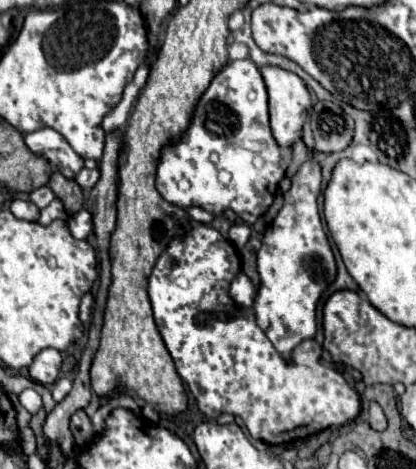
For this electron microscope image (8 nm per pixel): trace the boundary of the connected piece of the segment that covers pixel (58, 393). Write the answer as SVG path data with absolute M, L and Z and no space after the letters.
M61 377L59 381L55 381L55 385L53 385L53 389L51 389L51 393L53 393L53 399L59 403L59 401L63 401L67 395L69 395L69 391L71 391L71 381L67 379L67 377Z

